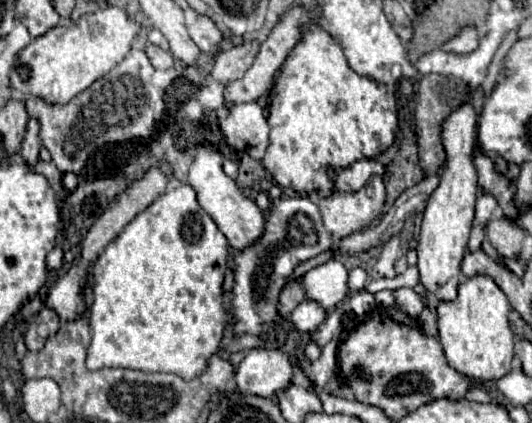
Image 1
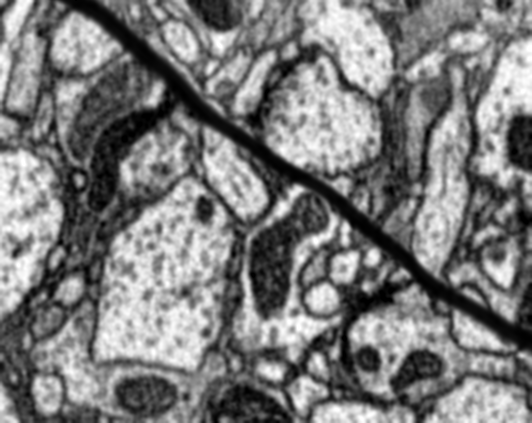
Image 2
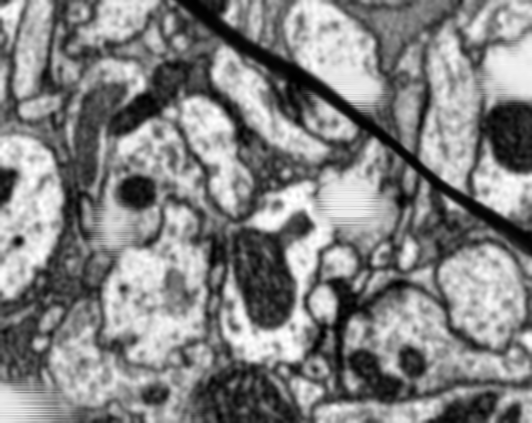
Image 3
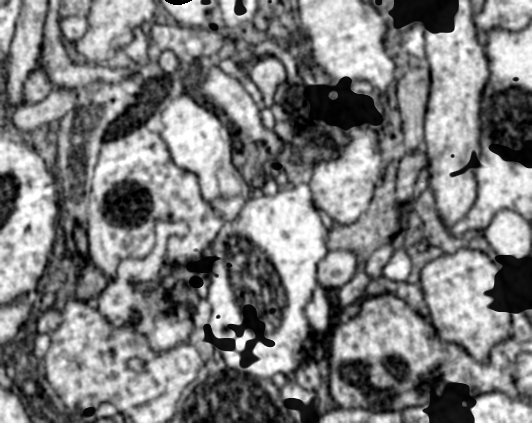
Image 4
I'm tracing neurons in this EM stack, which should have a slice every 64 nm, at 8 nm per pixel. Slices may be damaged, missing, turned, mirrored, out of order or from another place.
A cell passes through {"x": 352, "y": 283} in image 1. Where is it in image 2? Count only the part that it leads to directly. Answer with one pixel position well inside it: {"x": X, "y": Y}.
{"x": 371, "y": 261}

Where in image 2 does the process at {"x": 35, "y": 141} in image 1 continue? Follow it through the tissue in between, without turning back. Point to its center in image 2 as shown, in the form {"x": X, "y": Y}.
{"x": 43, "y": 122}

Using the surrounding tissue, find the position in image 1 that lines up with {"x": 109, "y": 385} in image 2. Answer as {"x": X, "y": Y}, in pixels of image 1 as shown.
{"x": 105, "y": 390}

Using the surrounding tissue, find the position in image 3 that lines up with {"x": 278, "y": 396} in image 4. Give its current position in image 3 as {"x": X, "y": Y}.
{"x": 285, "y": 387}

